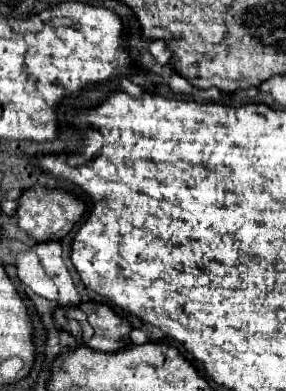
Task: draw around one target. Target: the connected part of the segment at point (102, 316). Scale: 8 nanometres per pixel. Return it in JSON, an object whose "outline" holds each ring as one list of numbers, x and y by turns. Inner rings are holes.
{"outline":[[85,302,79,308,83,308,87,316,87,326,83,328,81,322,69,318,67,308,63,308,61,326,65,332,75,336,81,344,101,352,117,352,129,346,129,334,133,326,125,318,119,318,109,306,97,302]]}

